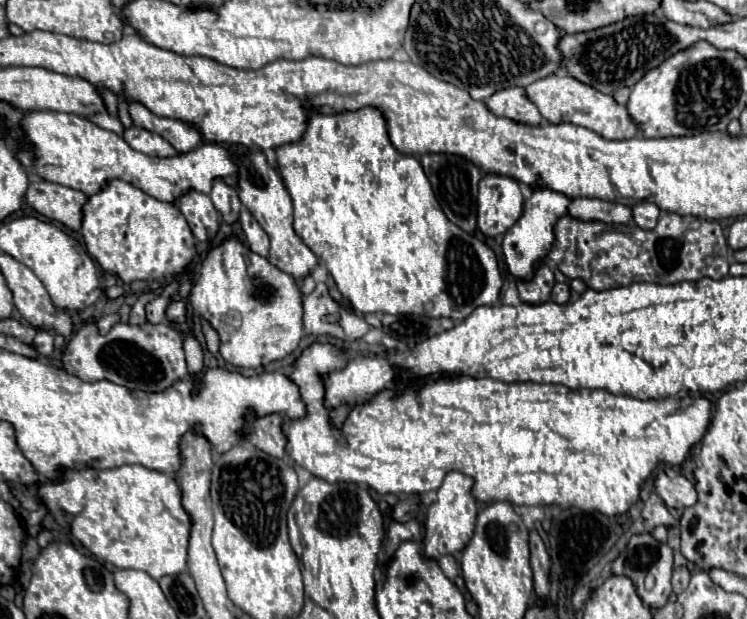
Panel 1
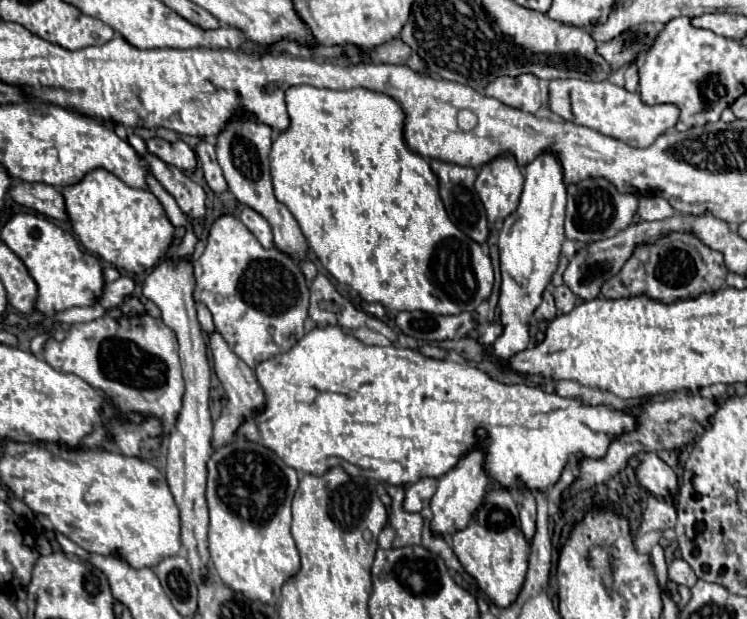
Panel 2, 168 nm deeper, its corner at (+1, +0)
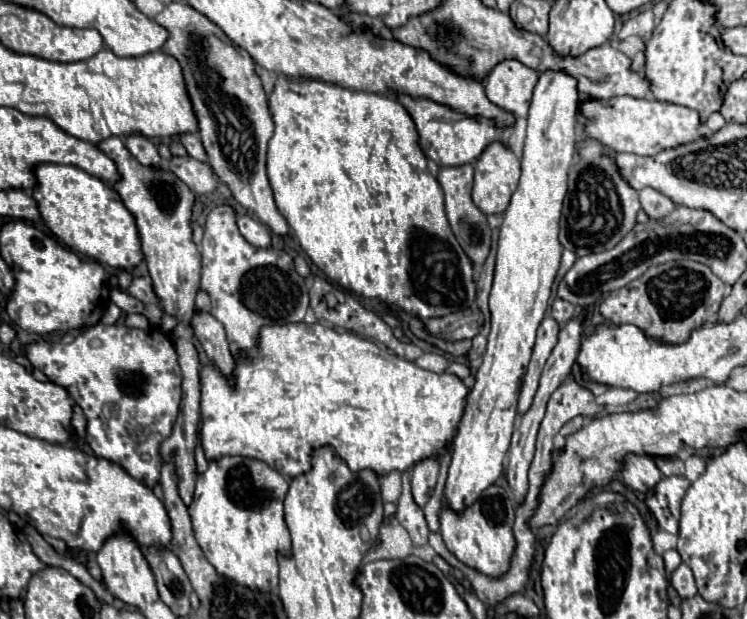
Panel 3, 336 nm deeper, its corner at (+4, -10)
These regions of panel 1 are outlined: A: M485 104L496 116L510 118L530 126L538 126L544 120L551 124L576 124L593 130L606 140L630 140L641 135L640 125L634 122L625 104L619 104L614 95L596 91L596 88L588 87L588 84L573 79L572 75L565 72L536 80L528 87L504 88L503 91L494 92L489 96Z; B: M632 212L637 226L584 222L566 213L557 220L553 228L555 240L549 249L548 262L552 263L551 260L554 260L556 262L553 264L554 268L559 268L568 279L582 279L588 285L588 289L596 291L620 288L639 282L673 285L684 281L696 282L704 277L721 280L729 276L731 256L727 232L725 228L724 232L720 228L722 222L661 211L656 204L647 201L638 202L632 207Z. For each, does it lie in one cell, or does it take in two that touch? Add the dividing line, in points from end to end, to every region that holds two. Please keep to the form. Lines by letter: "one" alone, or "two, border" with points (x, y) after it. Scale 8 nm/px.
A: two, border (525, 87), (527, 97), (537, 107), (544, 119)
B: two, border (661, 211), (658, 214), (658, 220), (651, 229), (643, 229), (637, 226)

